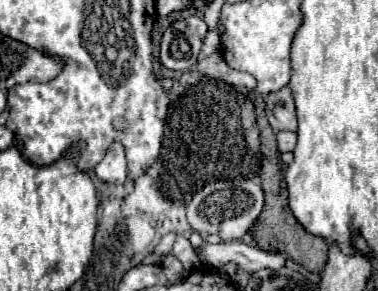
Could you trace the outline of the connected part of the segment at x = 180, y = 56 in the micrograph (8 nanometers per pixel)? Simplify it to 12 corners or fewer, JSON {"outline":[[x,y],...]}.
{"outline":[[188,16],[174,22],[160,42],[160,64],[192,70],[208,26]]}

